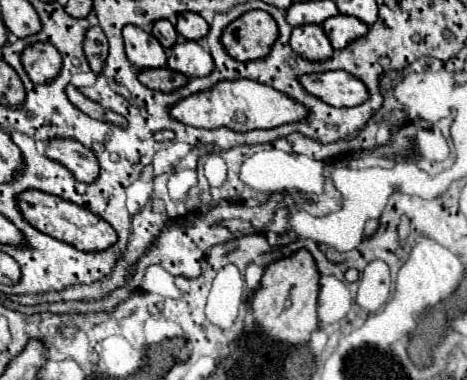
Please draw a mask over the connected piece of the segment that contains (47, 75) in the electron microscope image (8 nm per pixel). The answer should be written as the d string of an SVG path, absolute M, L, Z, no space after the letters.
M35 43L21 55L23 67L33 83L51 83L61 71L61 53L51 43Z

